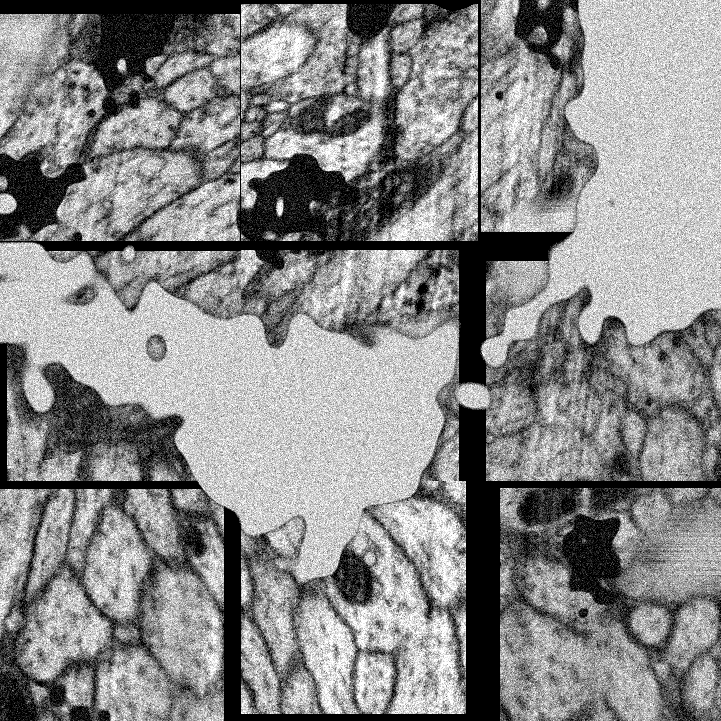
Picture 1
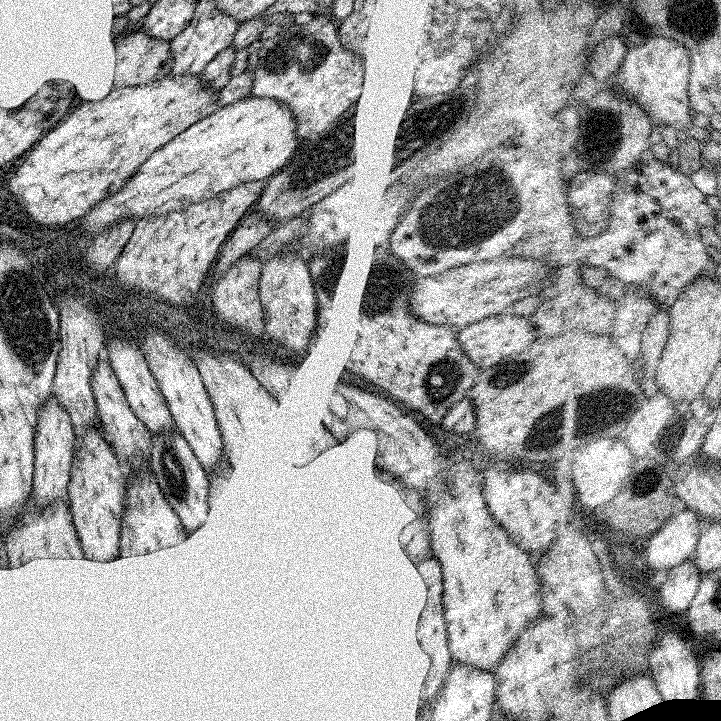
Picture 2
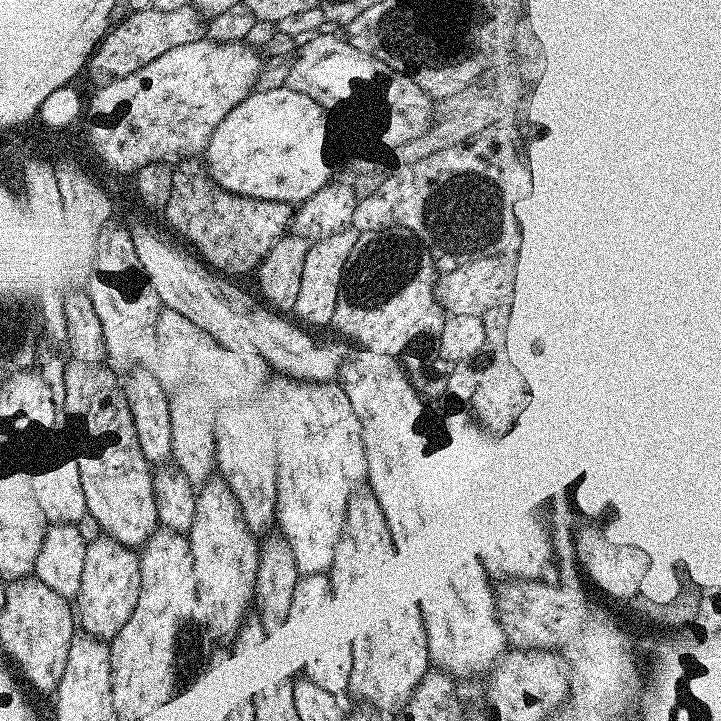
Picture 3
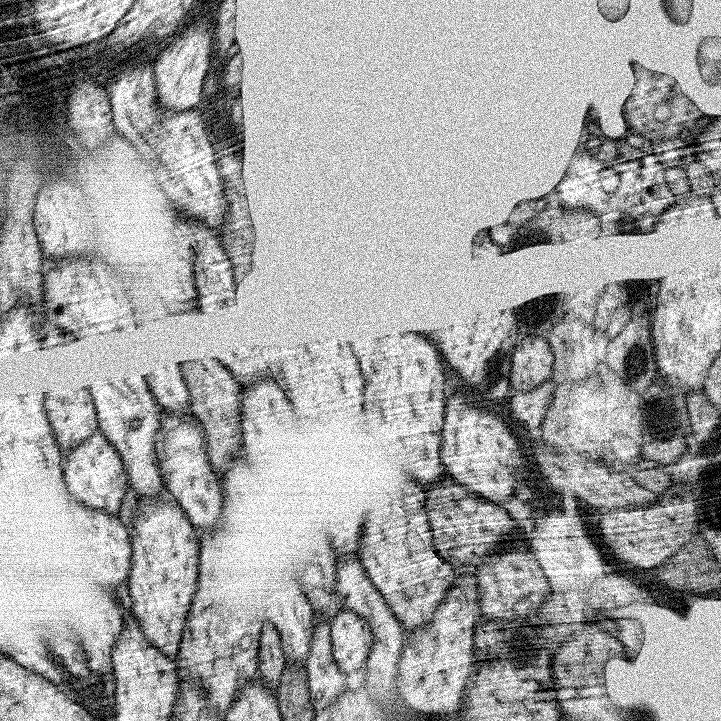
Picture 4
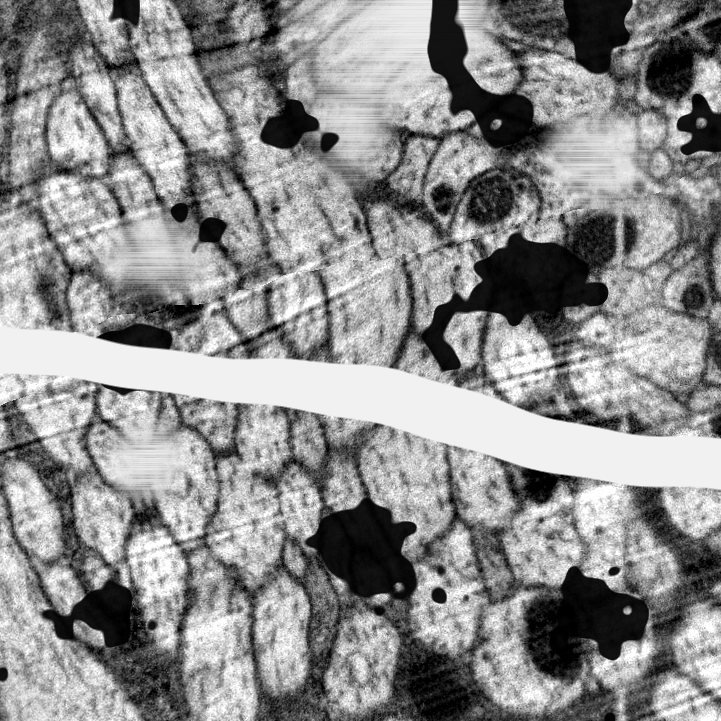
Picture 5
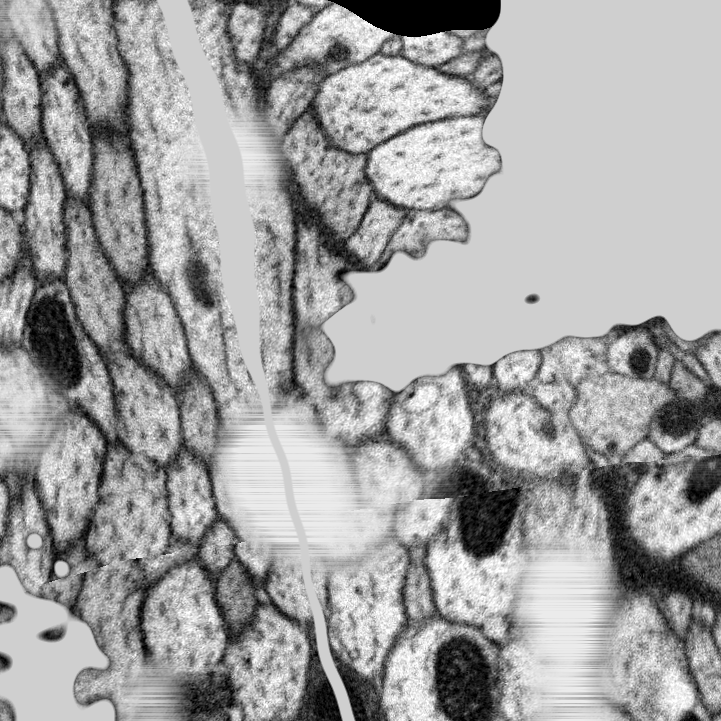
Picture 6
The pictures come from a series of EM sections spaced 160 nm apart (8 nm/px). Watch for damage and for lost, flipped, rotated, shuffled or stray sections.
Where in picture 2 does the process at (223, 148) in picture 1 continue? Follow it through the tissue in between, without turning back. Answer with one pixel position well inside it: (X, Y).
(216, 74)

